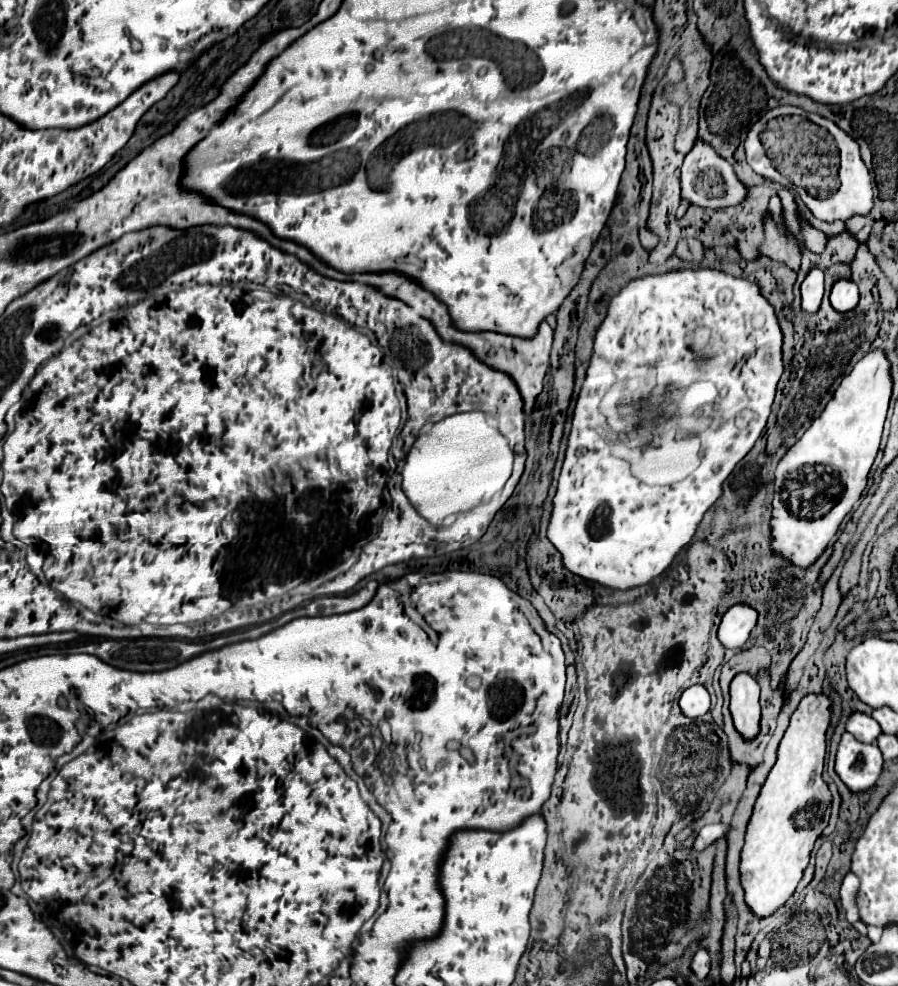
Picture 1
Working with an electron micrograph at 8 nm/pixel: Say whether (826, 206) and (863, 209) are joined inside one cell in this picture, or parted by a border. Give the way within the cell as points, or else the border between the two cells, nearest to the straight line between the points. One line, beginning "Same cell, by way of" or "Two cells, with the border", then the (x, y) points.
Same cell, by way of (862, 208)

